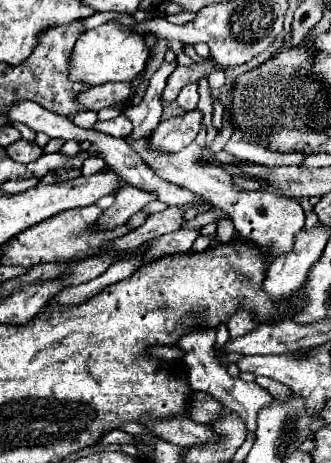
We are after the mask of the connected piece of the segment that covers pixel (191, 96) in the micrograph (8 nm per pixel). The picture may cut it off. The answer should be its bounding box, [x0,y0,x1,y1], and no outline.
[176,84,200,110]

